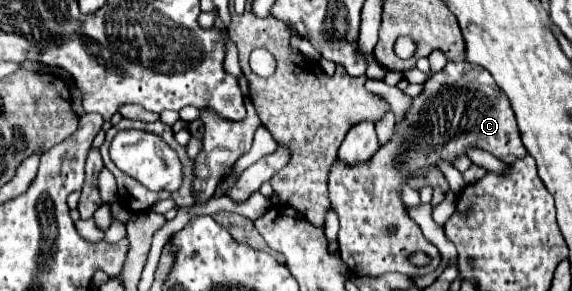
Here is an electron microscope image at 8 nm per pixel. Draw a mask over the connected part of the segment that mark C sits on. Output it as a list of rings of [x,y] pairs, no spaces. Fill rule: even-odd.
[[[468,61],[446,63],[440,73],[434,73],[424,83],[422,95],[414,99],[412,109],[396,127],[392,141],[380,147],[372,161],[350,167],[342,165],[340,161],[332,165],[328,189],[332,209],[340,219],[340,259],[352,273],[380,275],[398,271],[404,275],[426,275],[438,267],[440,251],[408,217],[398,189],[402,183],[406,183],[408,173],[426,171],[440,159],[454,161],[472,147],[490,151],[508,165],[526,155],[512,107],[506,95],[494,83],[492,75],[484,67],[470,65]],[[390,227],[396,227],[396,231],[390,233]],[[412,253],[426,253],[430,263],[422,267],[412,265],[408,261]]]

